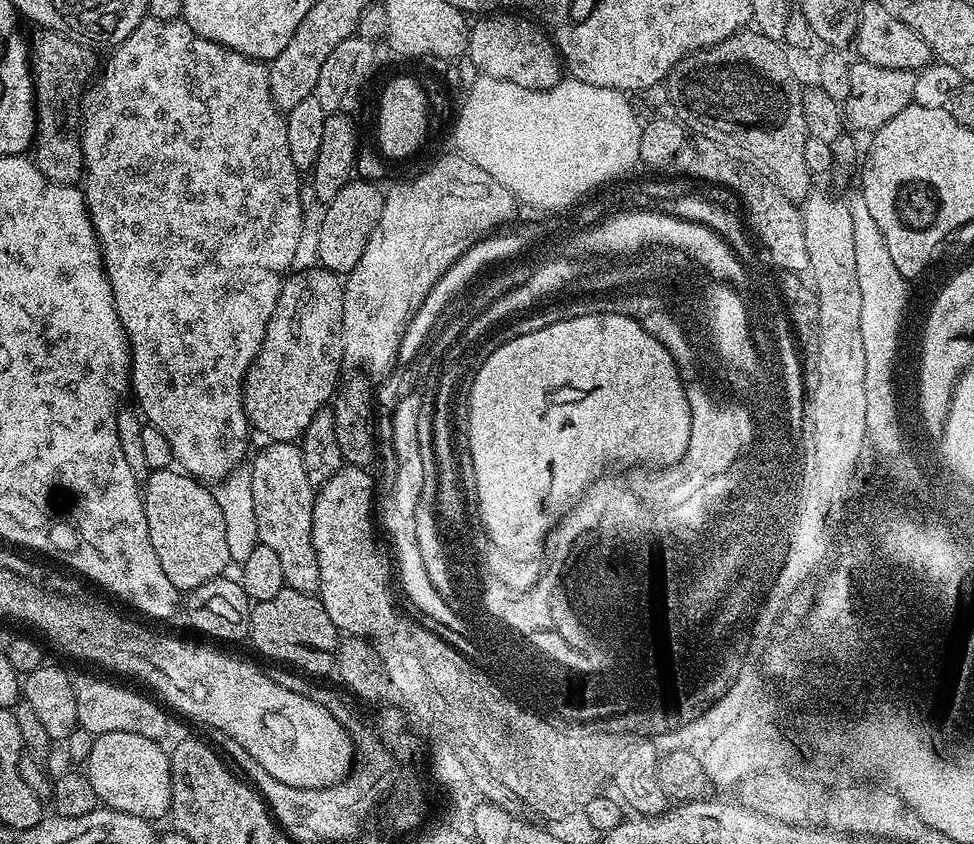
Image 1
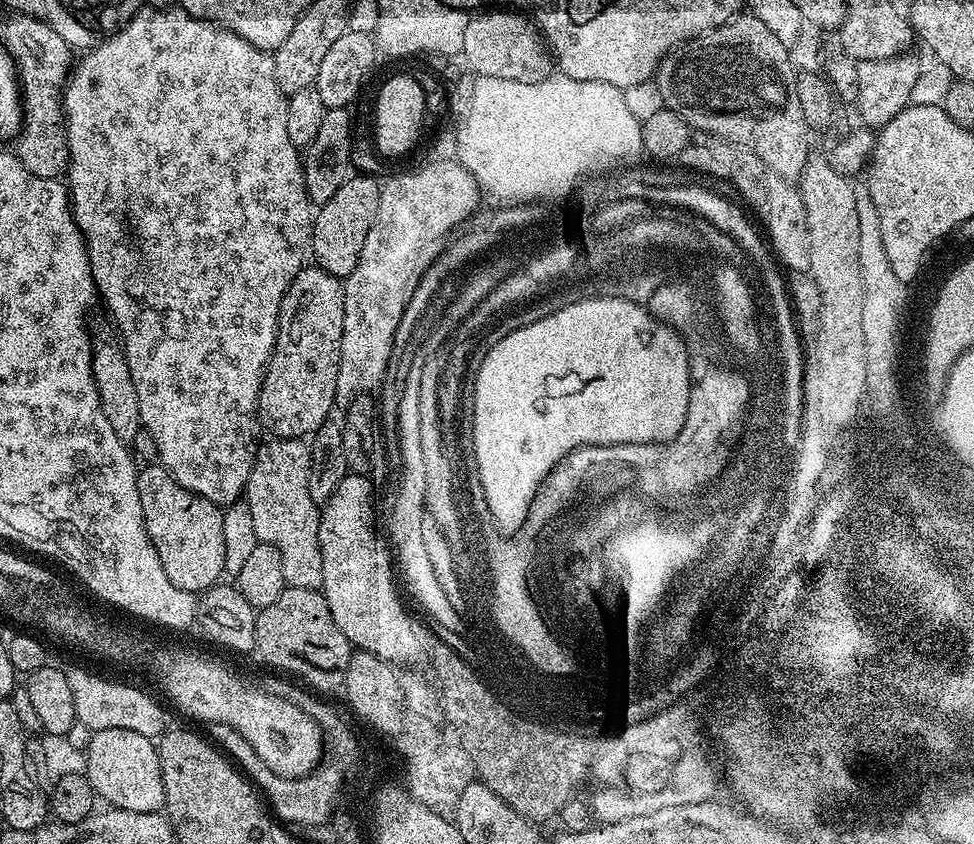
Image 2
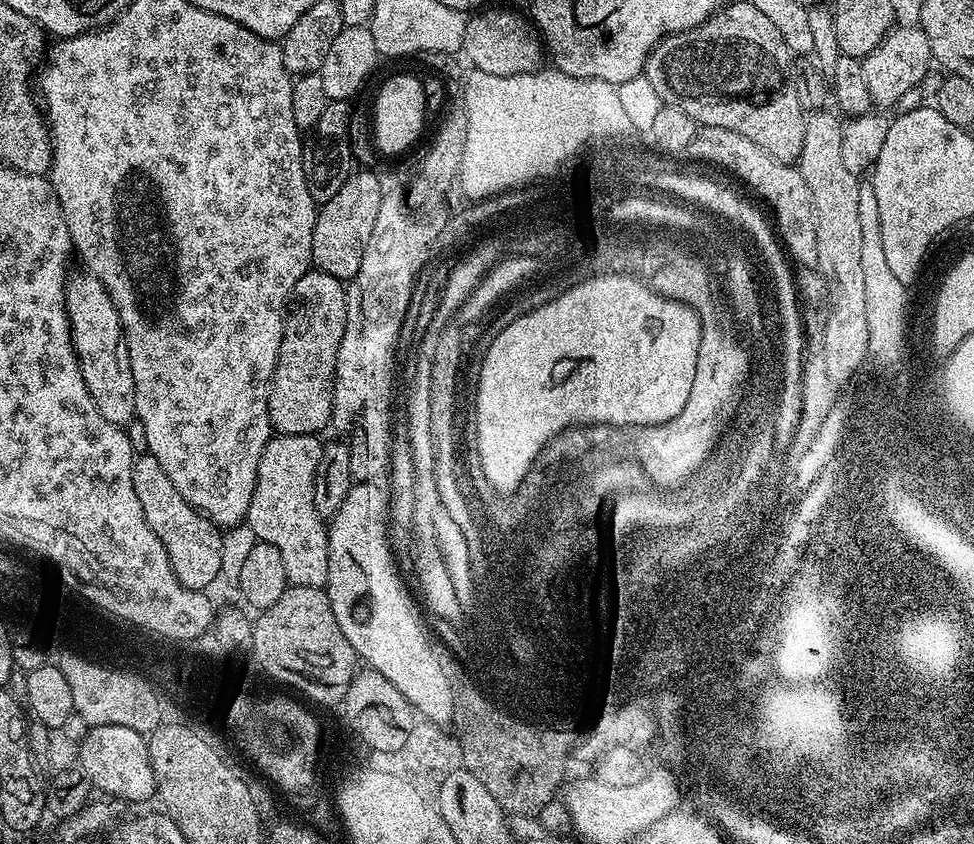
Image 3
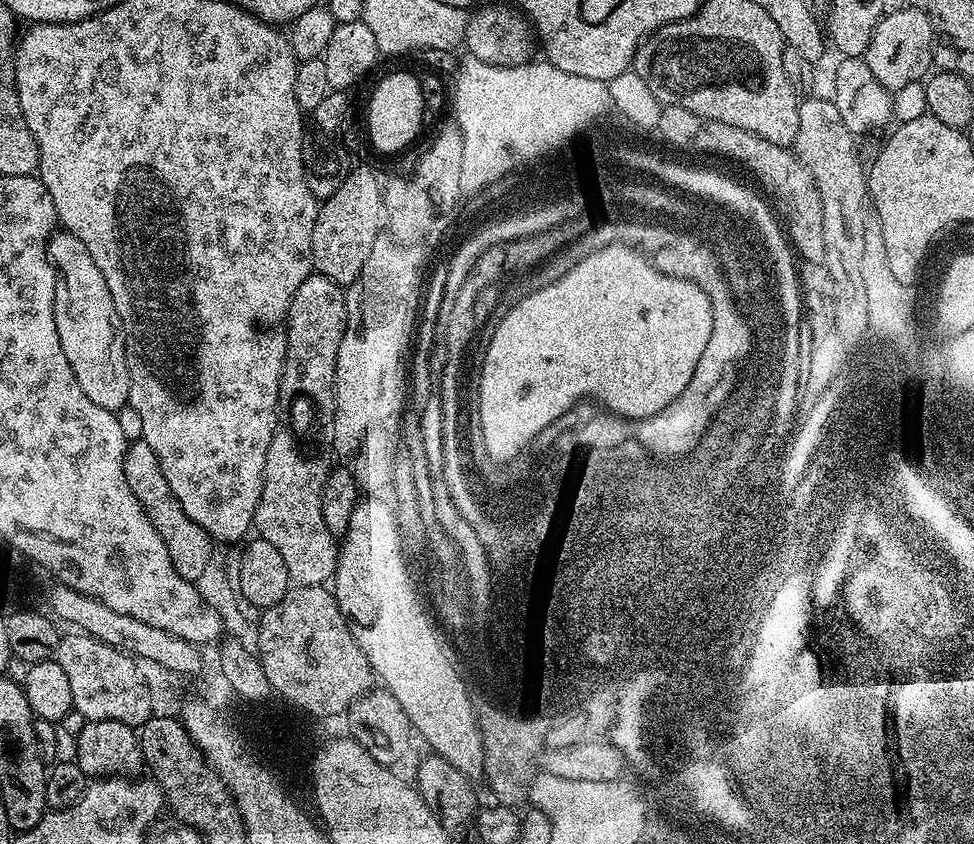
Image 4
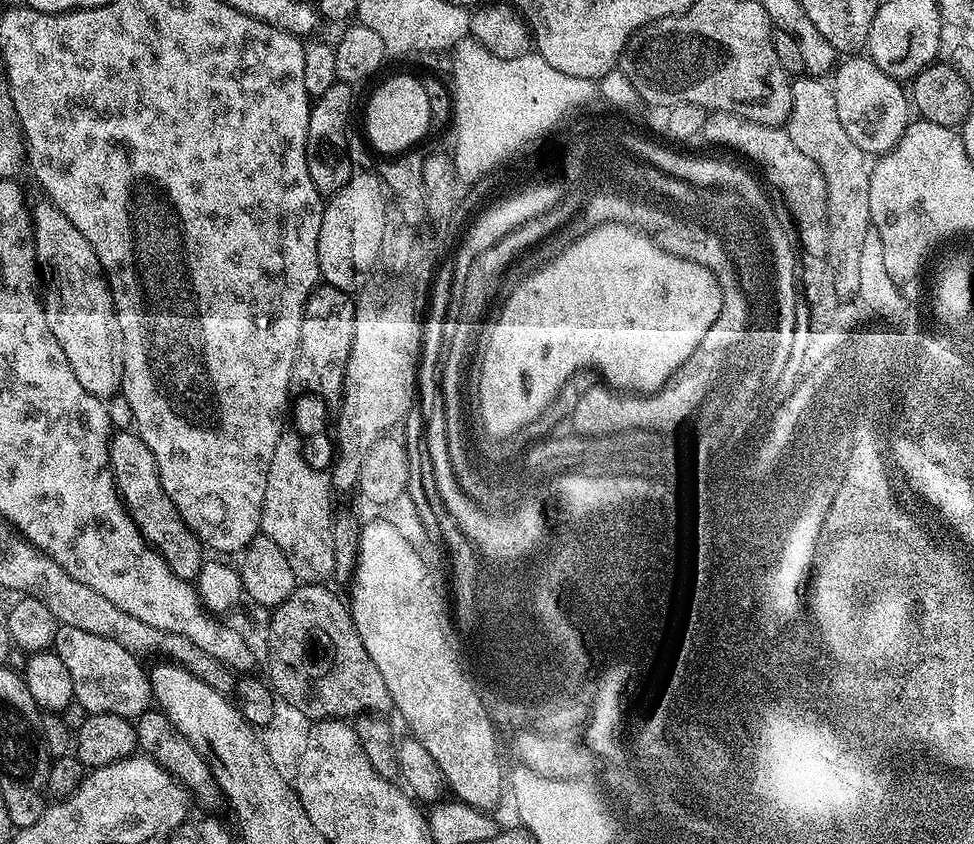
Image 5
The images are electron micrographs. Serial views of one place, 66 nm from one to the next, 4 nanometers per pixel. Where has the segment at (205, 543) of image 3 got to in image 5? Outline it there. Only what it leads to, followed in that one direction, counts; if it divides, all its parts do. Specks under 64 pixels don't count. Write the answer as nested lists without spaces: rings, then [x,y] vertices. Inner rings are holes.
[[[135,431],[116,432],[110,445],[109,459],[111,474],[116,479],[116,488],[123,496],[125,507],[131,513],[132,521],[140,527],[144,539],[159,552],[170,570],[178,574],[178,578],[195,581],[206,559],[206,549],[190,530],[190,526],[186,526],[174,502],[170,502],[166,490],[162,490],[158,466],[154,462],[154,454],[150,454],[150,446],[146,446],[146,442],[142,442],[142,438],[136,435]]]

